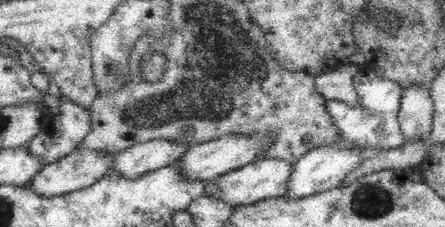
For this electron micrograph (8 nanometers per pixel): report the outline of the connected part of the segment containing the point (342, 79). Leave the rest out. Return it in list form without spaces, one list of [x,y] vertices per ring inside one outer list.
[[[342,64],[335,71],[324,72],[316,76],[316,92],[326,100],[343,101],[352,107],[359,106],[358,92],[354,88],[354,77],[358,71],[358,65]]]

